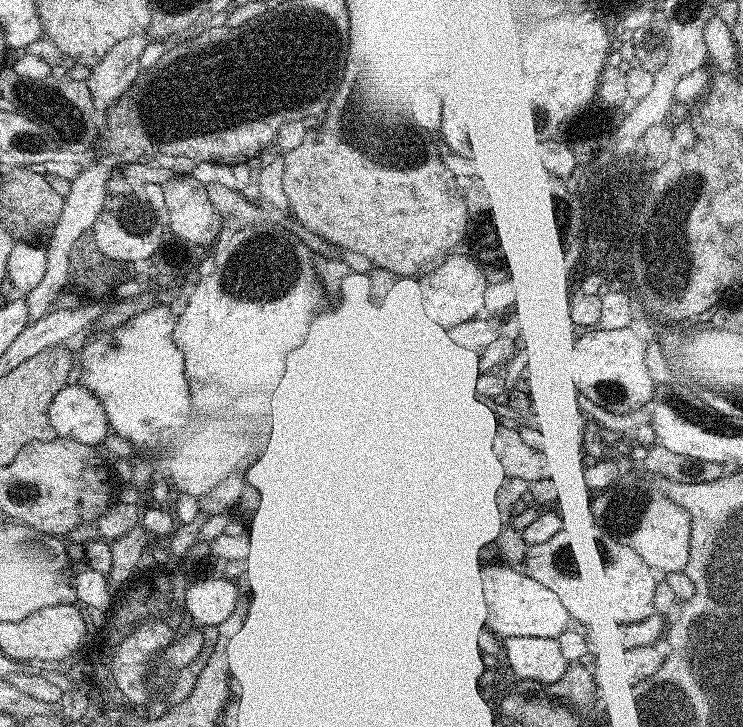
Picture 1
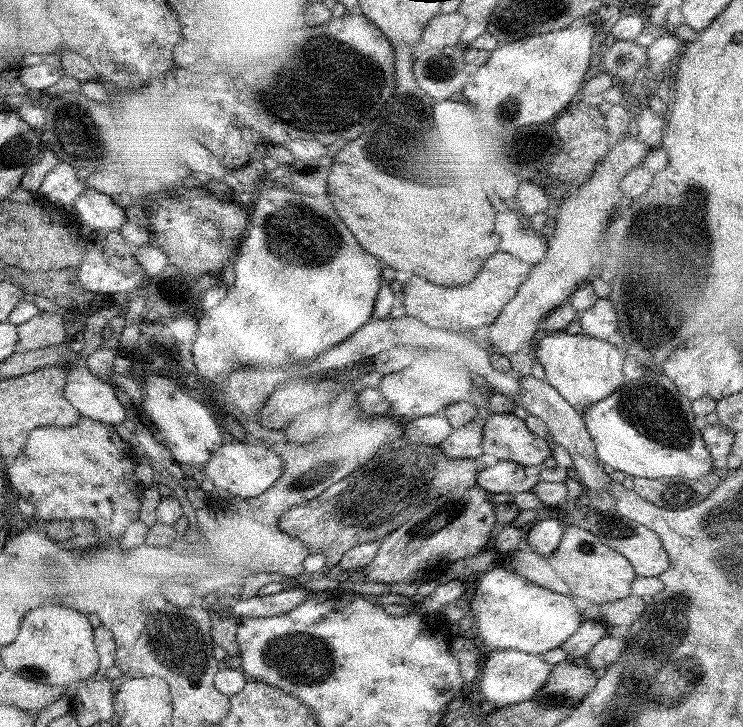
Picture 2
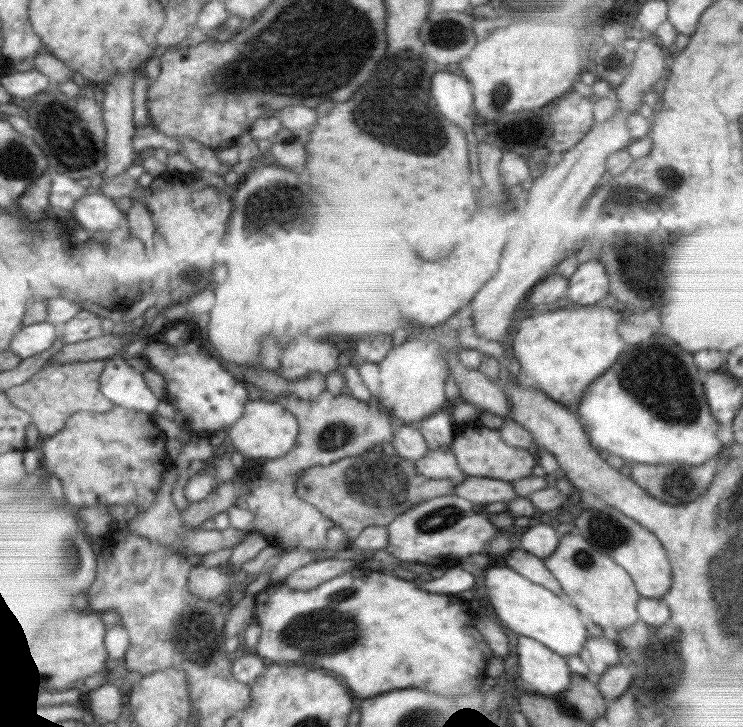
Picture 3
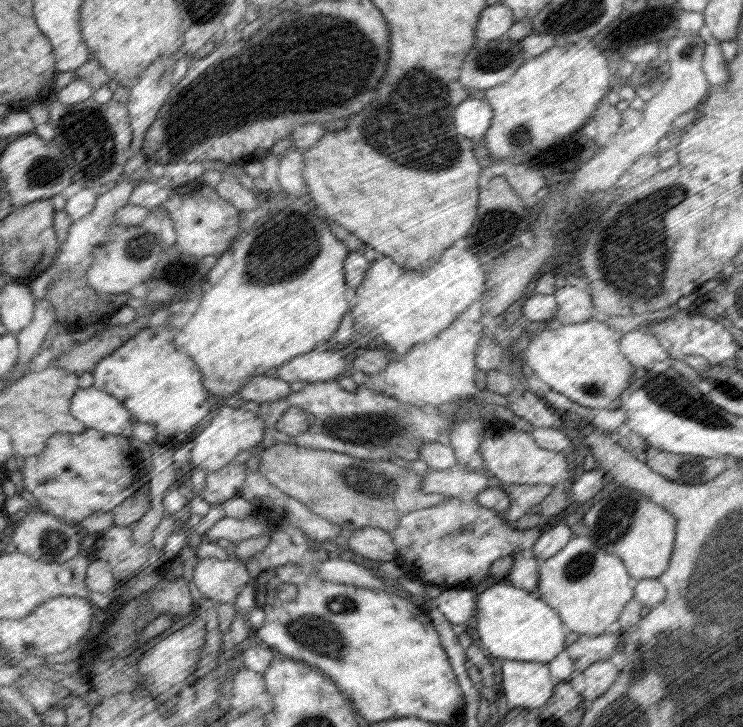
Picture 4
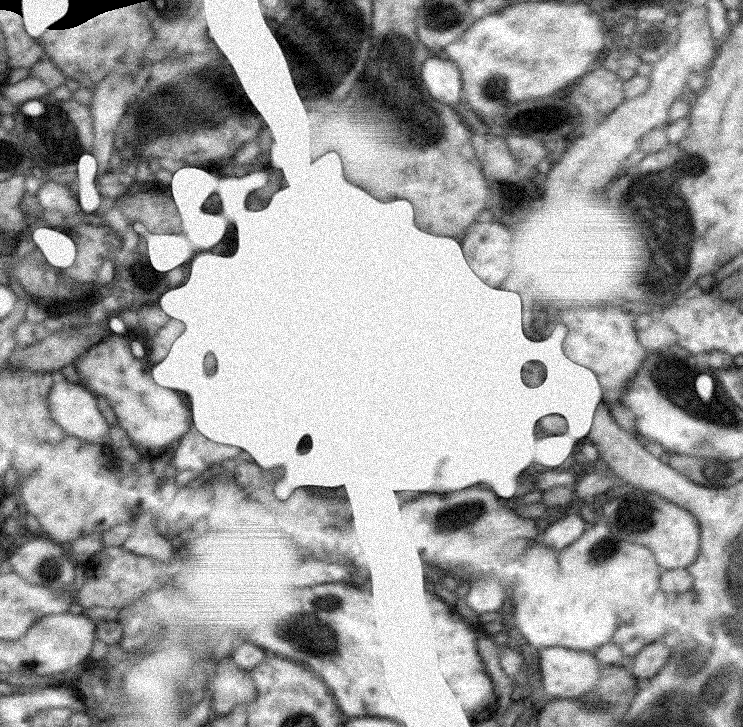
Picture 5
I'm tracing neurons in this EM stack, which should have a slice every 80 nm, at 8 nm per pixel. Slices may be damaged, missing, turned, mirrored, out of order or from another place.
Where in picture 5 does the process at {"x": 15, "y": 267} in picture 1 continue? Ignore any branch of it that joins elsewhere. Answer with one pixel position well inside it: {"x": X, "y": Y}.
{"x": 0, "y": 301}

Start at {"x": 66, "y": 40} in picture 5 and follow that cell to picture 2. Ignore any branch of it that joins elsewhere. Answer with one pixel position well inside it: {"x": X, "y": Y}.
{"x": 111, "y": 10}

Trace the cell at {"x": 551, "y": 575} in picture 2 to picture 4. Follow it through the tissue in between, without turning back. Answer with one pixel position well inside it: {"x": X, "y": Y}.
{"x": 522, "y": 572}

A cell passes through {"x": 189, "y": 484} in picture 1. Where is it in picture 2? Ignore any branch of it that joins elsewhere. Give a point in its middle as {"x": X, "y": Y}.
{"x": 243, "y": 471}

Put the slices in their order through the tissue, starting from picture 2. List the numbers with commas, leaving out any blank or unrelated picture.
2, 3, 5, 4, 1

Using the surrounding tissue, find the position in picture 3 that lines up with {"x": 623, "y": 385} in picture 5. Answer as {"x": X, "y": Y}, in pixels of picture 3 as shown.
{"x": 595, "y": 389}

